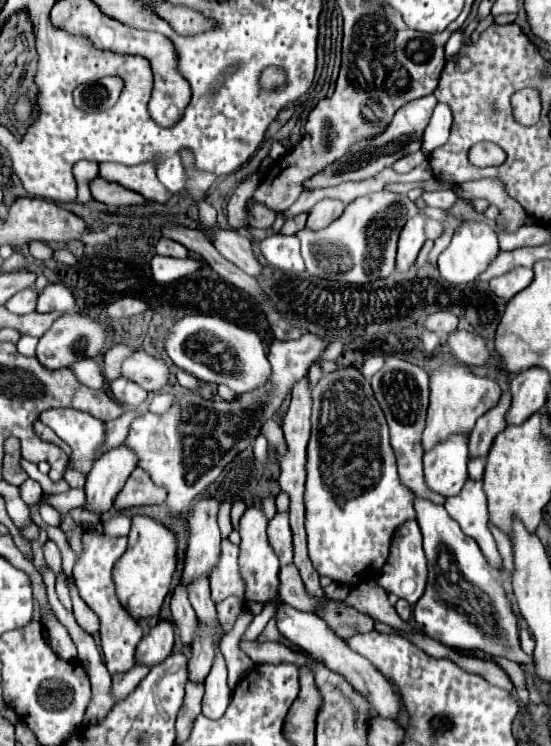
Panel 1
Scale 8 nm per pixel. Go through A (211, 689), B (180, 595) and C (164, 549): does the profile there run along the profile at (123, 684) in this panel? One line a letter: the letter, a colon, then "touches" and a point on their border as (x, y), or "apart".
A: apart
B: apart
C: apart

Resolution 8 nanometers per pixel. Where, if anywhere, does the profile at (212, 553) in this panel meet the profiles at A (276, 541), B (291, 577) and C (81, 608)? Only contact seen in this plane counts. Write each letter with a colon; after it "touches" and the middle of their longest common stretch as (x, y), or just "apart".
A: apart
B: apart
C: apart

